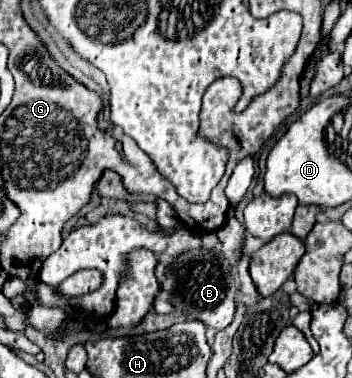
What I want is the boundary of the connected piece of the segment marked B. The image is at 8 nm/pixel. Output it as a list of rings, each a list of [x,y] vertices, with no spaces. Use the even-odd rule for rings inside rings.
[[[214,247],[212,251],[208,249],[196,249],[196,251],[186,251],[172,263],[172,267],[166,267],[166,279],[162,283],[162,291],[170,295],[170,303],[174,305],[178,315],[186,315],[188,319],[198,319],[206,327],[214,329],[226,329],[236,313],[236,295],[240,291],[238,279],[234,275],[232,263],[220,255],[220,249]],[[184,293],[188,295],[188,301],[184,303]]]

